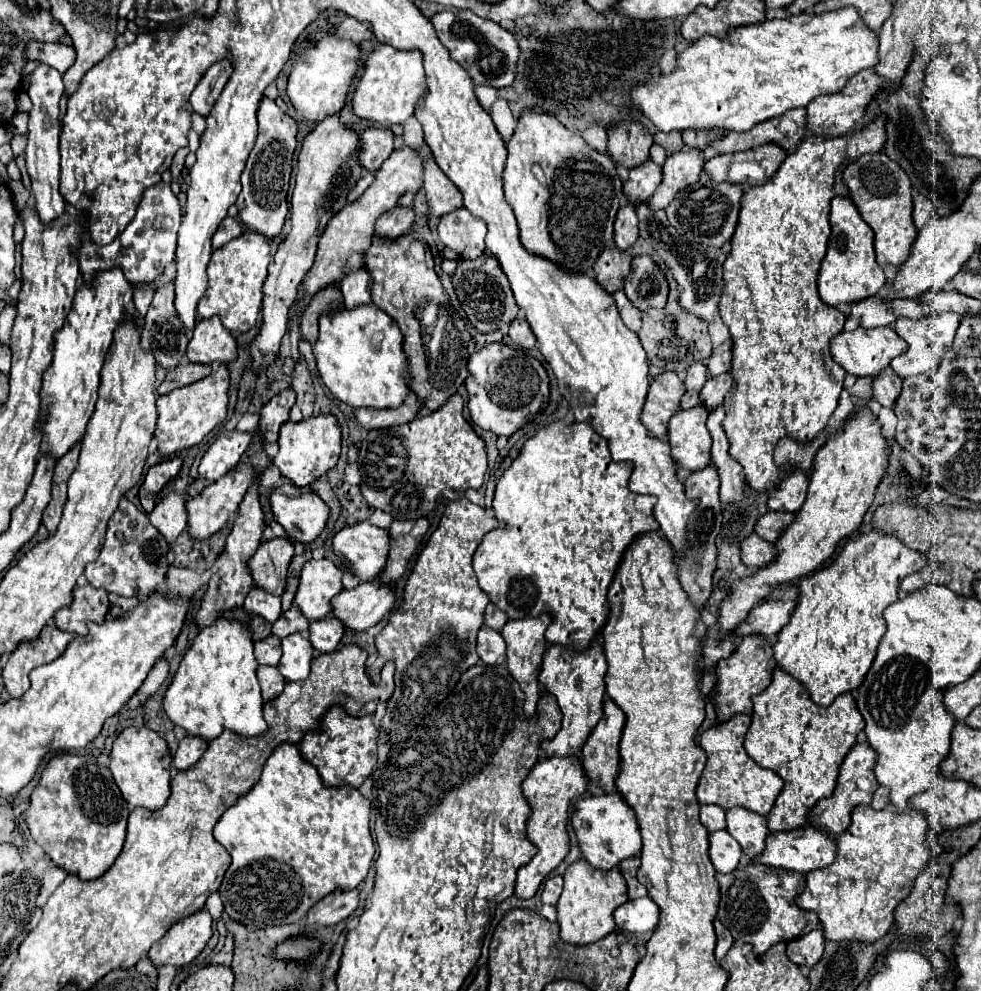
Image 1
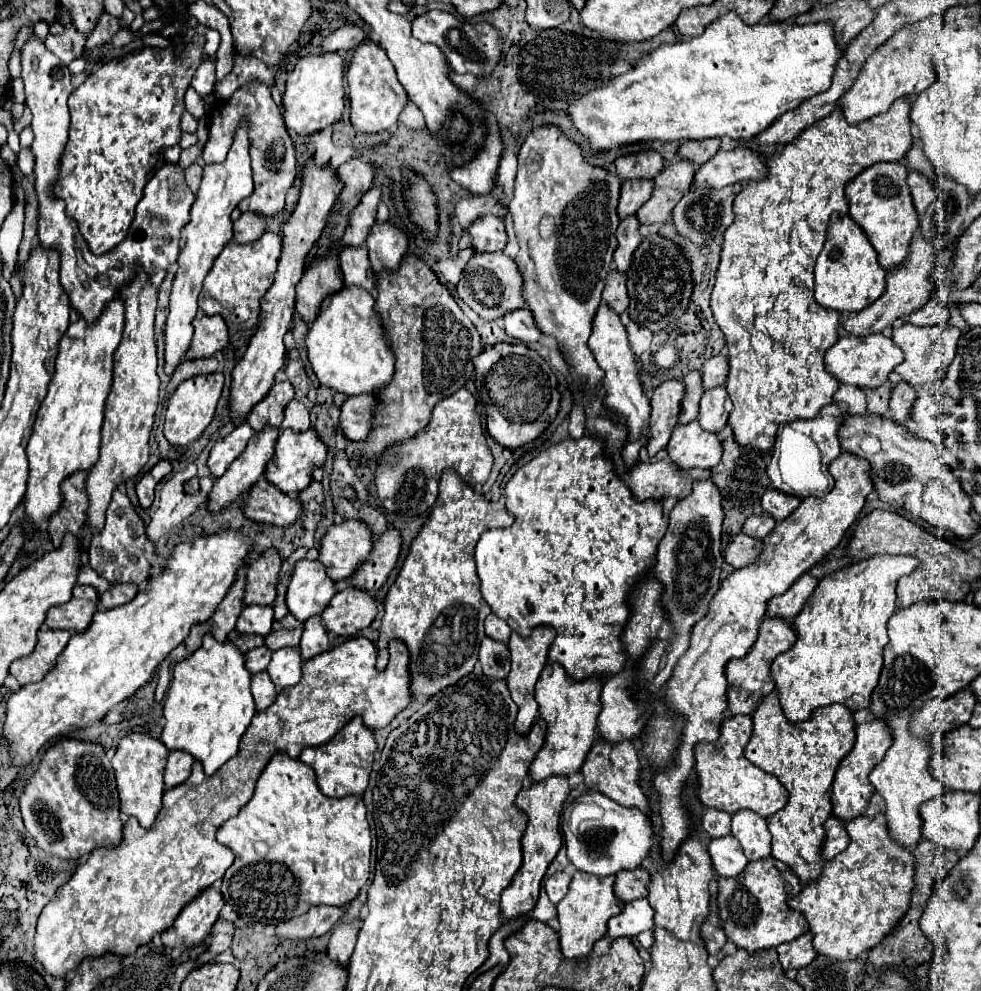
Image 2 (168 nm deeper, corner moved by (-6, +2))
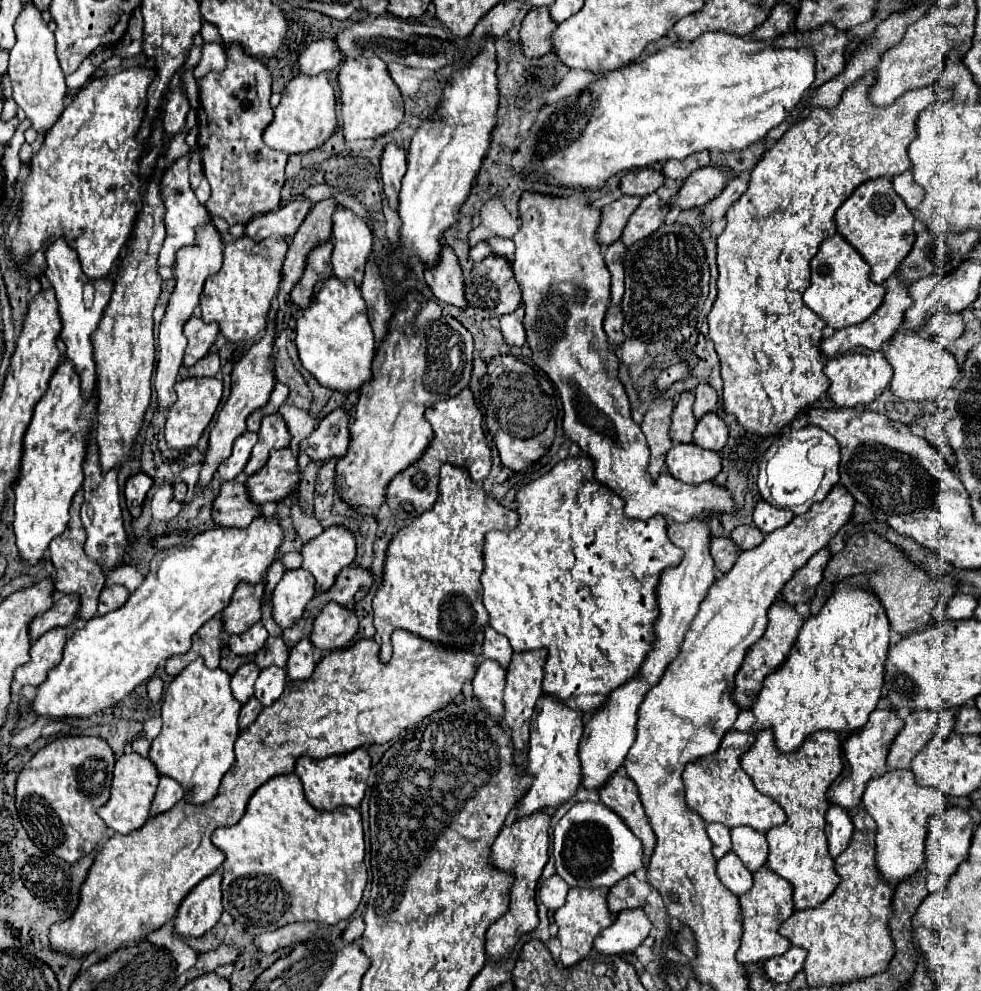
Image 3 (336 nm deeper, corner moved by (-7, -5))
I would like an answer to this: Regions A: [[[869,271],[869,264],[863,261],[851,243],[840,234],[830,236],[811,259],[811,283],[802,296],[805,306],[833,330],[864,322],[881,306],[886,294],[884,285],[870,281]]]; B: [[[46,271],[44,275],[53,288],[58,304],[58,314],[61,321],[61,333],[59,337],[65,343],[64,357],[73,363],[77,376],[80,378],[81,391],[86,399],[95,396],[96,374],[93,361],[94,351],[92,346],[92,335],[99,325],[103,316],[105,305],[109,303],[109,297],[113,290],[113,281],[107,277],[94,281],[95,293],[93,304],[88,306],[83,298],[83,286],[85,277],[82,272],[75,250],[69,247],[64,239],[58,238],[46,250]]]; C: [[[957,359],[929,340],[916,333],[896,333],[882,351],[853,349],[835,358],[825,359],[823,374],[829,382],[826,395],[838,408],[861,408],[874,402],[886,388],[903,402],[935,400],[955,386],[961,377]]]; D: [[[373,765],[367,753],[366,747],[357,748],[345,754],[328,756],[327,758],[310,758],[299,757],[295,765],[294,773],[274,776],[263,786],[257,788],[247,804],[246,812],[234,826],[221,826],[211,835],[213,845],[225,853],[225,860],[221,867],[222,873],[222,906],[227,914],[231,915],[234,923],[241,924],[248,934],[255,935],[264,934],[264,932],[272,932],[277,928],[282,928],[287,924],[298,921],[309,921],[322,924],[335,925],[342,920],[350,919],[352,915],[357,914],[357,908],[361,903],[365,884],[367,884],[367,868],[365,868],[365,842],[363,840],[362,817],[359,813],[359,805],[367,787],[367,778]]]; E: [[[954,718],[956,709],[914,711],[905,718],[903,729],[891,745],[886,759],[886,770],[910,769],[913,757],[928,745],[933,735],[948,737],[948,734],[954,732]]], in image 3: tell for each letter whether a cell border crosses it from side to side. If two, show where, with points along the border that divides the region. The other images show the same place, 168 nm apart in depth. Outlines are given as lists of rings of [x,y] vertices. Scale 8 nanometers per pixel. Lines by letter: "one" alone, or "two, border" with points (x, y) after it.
A: one
B: one
C: two, border (883, 350), (884, 358), (892, 370), (888, 381), (889, 386)
D: two, border (294, 772), (301, 782), (304, 798), (316, 809), (331, 810), (340, 805), (357, 809)
E: one

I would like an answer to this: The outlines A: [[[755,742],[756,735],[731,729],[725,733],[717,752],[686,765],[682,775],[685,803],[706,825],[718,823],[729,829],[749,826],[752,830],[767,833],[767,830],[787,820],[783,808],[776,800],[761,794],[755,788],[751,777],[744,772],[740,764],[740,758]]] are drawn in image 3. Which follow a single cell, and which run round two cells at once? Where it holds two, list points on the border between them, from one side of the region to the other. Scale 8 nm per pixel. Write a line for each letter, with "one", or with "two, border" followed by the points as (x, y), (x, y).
A: one

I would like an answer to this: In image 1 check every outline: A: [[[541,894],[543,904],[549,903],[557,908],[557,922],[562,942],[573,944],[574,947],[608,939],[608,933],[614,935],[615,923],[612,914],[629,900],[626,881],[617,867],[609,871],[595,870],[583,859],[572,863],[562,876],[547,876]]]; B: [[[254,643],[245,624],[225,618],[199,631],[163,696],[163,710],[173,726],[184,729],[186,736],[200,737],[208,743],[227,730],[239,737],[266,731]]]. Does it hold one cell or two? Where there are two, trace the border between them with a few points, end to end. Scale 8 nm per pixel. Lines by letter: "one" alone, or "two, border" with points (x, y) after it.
A: two, border (562, 876), (562, 890), (556, 905)
B: one

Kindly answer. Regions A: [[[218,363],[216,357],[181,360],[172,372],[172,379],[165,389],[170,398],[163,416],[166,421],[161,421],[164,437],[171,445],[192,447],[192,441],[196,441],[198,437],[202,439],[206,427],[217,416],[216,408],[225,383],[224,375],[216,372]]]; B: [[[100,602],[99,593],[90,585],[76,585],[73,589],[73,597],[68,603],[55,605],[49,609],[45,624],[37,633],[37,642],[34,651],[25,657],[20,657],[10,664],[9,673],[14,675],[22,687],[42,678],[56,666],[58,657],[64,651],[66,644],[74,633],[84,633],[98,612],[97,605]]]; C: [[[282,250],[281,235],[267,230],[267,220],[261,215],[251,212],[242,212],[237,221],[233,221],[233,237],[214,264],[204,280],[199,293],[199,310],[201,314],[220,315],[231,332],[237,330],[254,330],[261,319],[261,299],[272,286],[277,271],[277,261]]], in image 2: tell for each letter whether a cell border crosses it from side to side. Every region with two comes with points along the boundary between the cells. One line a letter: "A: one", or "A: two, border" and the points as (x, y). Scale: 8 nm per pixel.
A: two, border (215, 372), (191, 376), (184, 380), (170, 396)
B: two, border (46, 626), (55, 629), (66, 629), (72, 634)
C: two, border (266, 229), (258, 238), (249, 242), (230, 242)

